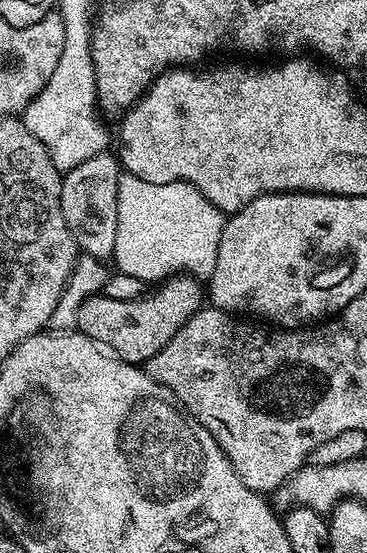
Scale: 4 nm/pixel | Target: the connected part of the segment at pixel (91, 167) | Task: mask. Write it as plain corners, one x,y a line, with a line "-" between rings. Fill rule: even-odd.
105,151
67,170
60,182
62,215
74,235
79,252
92,257
111,258
118,239
118,183
122,166
111,152

